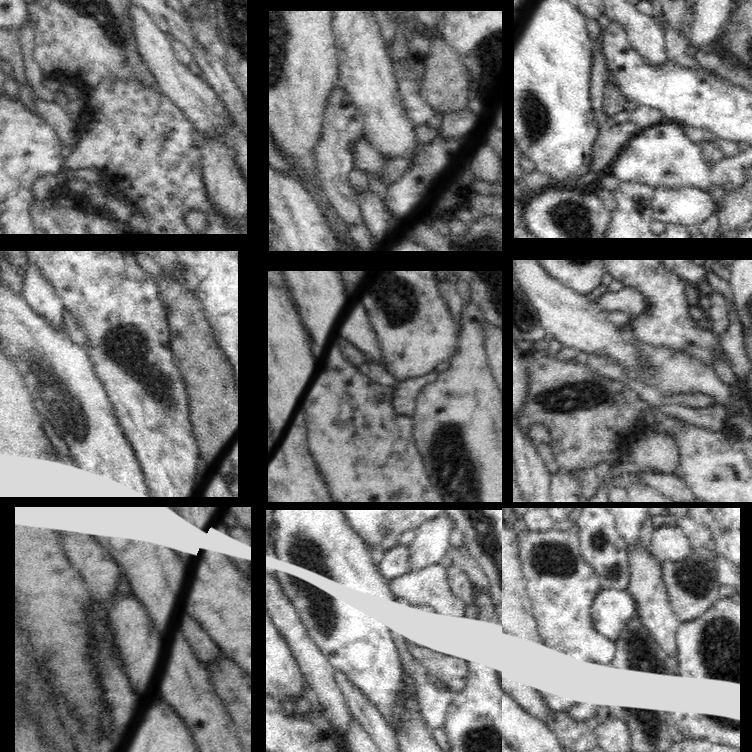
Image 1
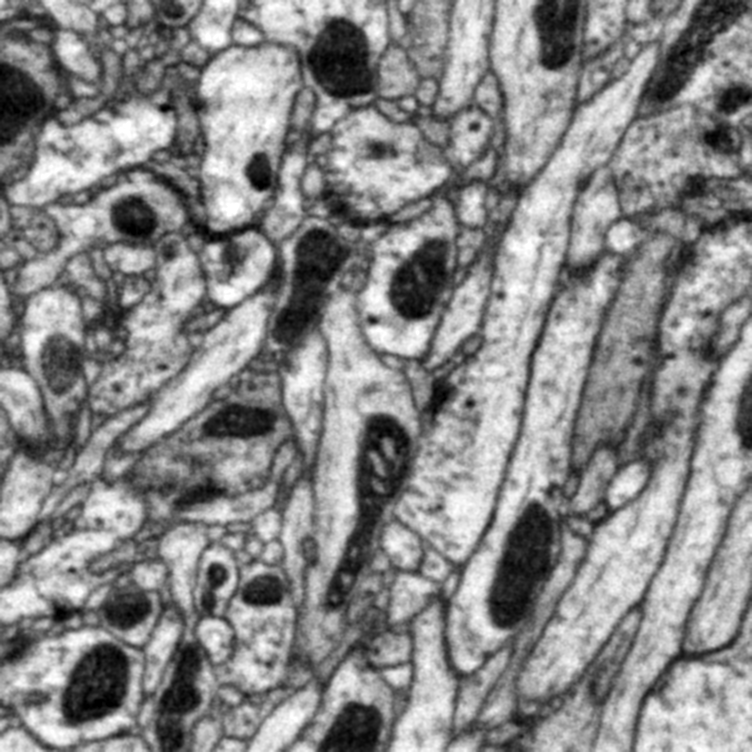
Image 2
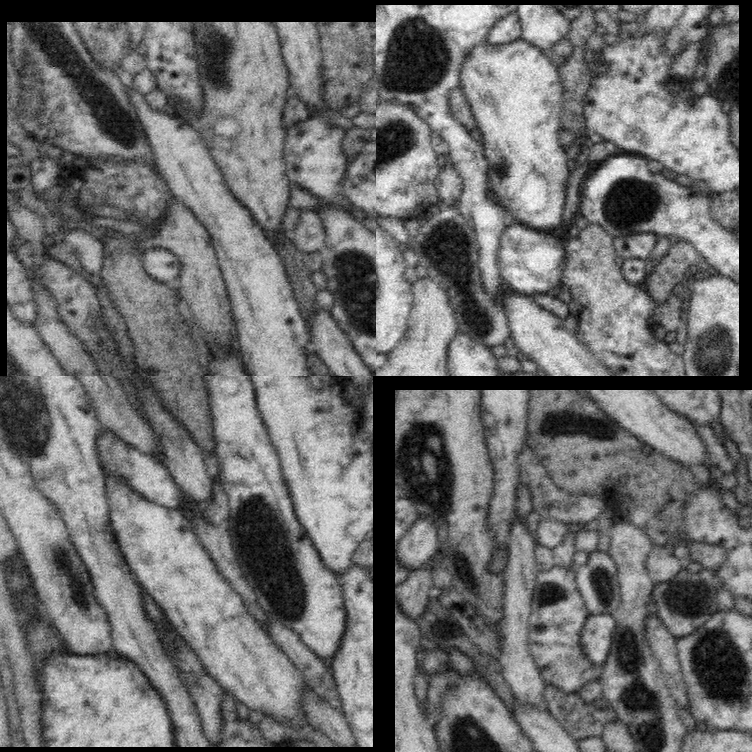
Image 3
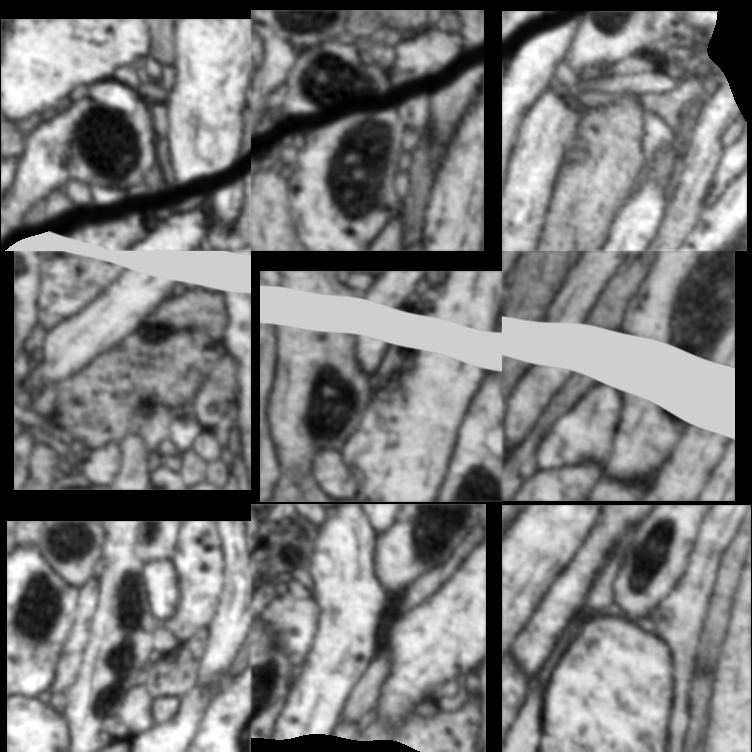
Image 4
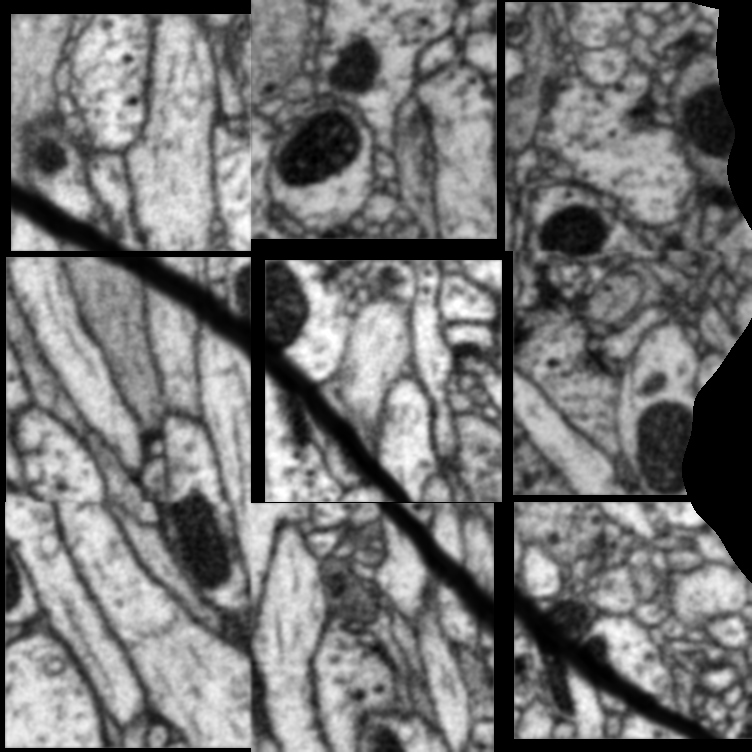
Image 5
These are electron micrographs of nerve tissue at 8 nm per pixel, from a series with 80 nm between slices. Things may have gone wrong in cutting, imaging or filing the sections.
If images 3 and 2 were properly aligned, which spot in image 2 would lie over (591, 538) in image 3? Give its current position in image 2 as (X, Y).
(221, 540)

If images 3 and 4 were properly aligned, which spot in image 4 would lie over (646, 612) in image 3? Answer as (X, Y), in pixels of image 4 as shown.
(107, 558)

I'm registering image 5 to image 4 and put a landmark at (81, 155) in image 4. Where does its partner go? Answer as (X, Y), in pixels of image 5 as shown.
(598, 247)

